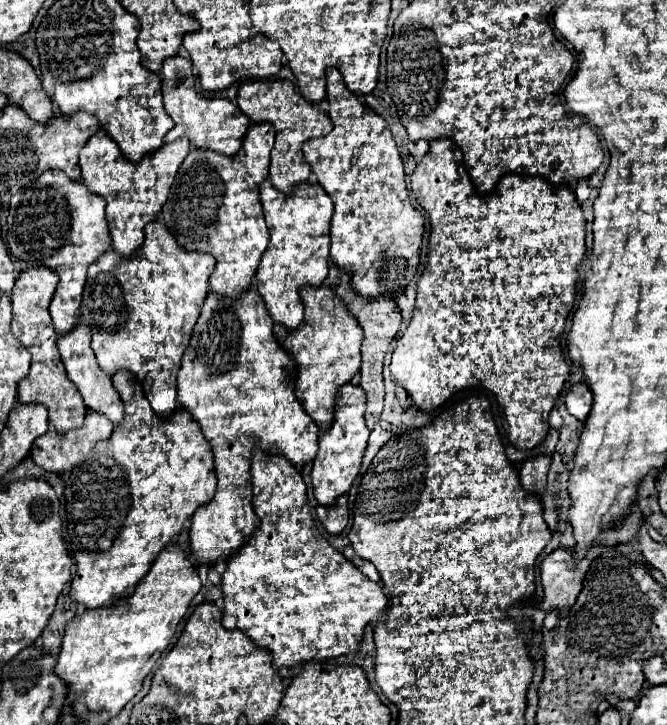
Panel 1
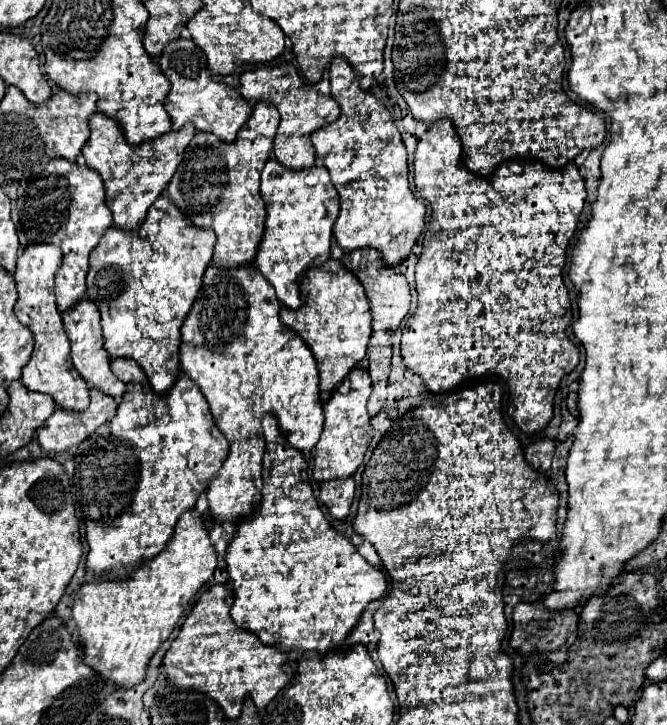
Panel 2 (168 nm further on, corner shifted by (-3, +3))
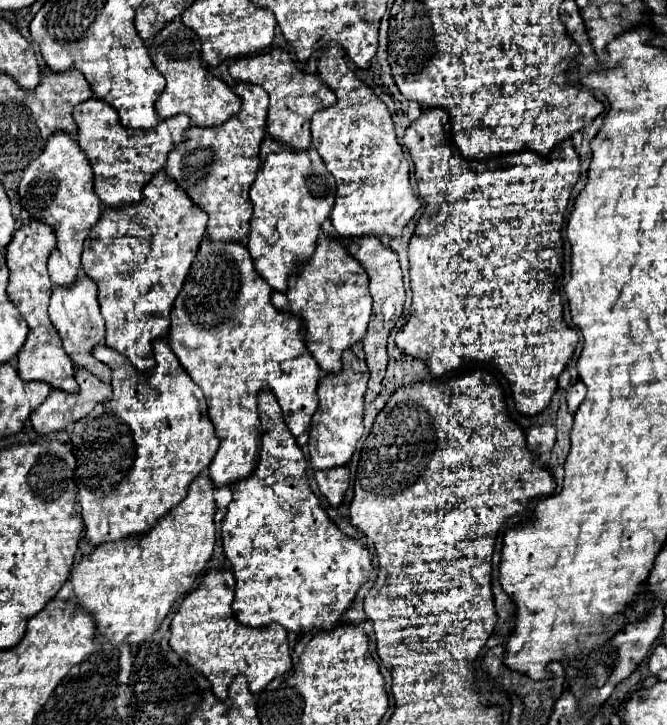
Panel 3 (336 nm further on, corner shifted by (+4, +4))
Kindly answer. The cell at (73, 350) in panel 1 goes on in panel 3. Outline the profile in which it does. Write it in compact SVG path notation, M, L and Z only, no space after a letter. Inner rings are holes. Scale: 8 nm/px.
M80 274L72 288L54 288L52 300L48 306L48 316L54 328L58 330L64 350L72 358L72 362L92 372L98 380L110 382L110 368L92 356L92 348L104 342L104 318L100 316L100 308L96 300L96 284L88 280L88 276Z

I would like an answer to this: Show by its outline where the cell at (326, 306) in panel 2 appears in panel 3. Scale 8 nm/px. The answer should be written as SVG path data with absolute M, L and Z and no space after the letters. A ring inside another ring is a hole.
M320 234L310 262L296 278L290 278L286 298L286 312L298 316L306 326L308 350L312 352L318 366L328 374L340 372L344 350L364 338L372 312L372 298L368 294L368 276L364 268L352 260L352 256L348 256L342 244L328 238L326 234Z

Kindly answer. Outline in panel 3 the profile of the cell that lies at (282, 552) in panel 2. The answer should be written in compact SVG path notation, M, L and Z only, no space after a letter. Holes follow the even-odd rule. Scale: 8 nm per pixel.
M264 388L258 396L258 412L262 420L260 460L248 480L232 486L234 498L222 520L224 556L230 560L232 574L236 578L236 596L232 602L234 618L250 628L266 628L276 622L288 632L298 634L334 630L350 608L356 592L374 570L370 554L360 540L342 534L320 508L320 502L306 480L306 458L298 448L296 438L288 432L282 410L268 388Z

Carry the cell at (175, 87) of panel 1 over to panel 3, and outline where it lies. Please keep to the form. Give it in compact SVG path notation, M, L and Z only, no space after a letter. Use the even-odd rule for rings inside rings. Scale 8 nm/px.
M172 22L164 26L164 30L154 36L148 52L156 70L160 70L160 74L166 78L166 88L156 100L156 112L162 120L172 118L176 114L188 114L194 126L214 128L240 112L242 100L230 90L226 82L206 70L200 58L198 36L184 24Z

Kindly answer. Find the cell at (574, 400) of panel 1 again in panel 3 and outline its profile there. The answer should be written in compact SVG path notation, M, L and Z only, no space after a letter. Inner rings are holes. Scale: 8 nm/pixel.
M578 384L576 388L568 390L566 402L568 402L568 412L570 412L570 414L574 414L574 412L578 410L578 406L580 406L582 400L584 400L584 396L586 396L586 386L584 386L584 384Z

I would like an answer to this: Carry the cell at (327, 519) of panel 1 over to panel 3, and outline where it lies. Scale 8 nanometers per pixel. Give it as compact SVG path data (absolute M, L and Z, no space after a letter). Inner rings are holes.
M332 468L332 472L316 472L316 482L322 496L332 508L338 508L348 488L348 468Z

